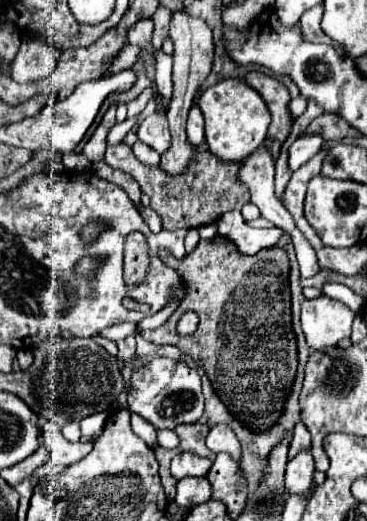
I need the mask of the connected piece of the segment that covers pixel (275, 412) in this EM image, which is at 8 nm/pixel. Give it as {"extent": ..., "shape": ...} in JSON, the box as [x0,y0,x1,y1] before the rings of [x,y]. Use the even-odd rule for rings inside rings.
{"extent":[142,236,298,432],"shape":[[[216,236],[212,240],[200,240],[194,252],[186,254],[184,258],[162,254],[162,260],[170,268],[174,268],[186,284],[186,298],[180,304],[180,310],[160,328],[156,330],[142,330],[142,336],[152,344],[172,344],[178,346],[182,354],[188,354],[194,362],[200,362],[206,376],[210,378],[218,398],[226,404],[228,412],[240,420],[250,432],[266,432],[270,430],[278,418],[284,414],[286,400],[292,392],[294,378],[298,372],[298,348],[296,348],[296,334],[290,328],[290,260],[288,252],[272,246],[256,252],[254,256],[238,254],[238,246],[224,238]],[[194,310],[200,316],[198,330],[194,336],[180,338],[176,336],[176,320],[180,312]]]}

